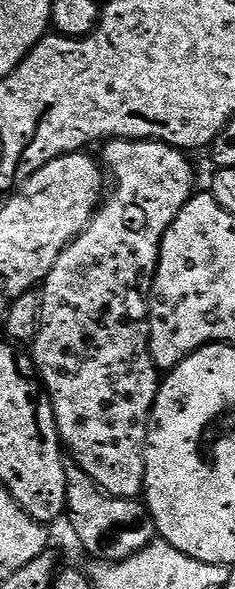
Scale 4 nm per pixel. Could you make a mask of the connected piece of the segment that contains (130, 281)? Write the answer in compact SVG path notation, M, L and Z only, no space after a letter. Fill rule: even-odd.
M108 140L103 143L104 158L102 166L105 171L116 173L116 187L111 187L110 197L92 215L88 227L75 238L58 256L54 268L42 283L42 301L40 303L40 327L36 333L35 342L31 343L30 353L36 363L37 371L52 399L52 411L56 417L56 427L60 433L61 443L66 447L71 461L80 466L97 482L105 494L113 498L139 499L144 493L144 477L146 476L146 460L144 447L148 445L148 419L152 416L152 409L160 391L162 381L161 371L156 369L150 340L148 339L148 316L150 313L150 299L152 296L152 281L156 279L156 266L160 263L160 245L165 232L174 224L178 212L182 212L185 204L191 200L196 186L196 170L187 153L167 146L164 142L134 142L131 140Z

